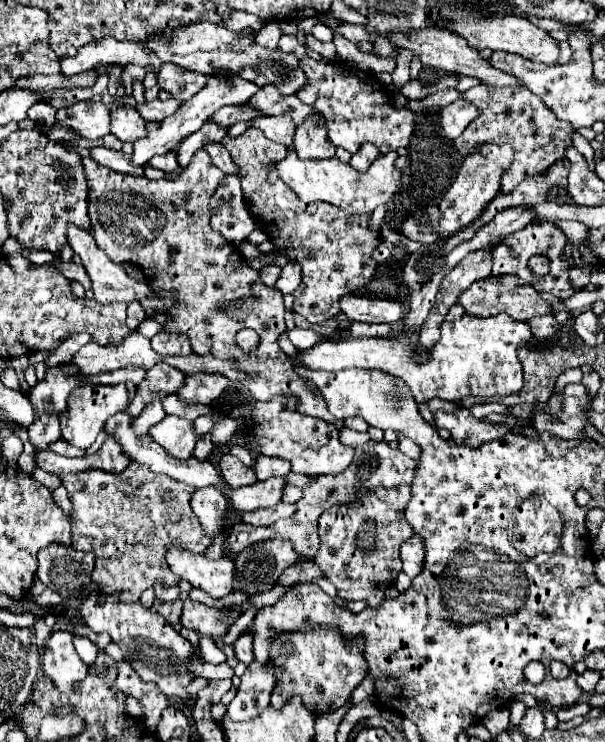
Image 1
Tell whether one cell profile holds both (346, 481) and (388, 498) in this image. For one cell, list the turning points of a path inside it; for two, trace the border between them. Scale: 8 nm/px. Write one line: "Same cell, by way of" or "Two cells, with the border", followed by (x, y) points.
Two cells, with the border (322, 513), (340, 505), (354, 505), (354, 503), (358, 502), (359, 495), (365, 492), (373, 492), (374, 489), (398, 488), (400, 485), (411, 485)

